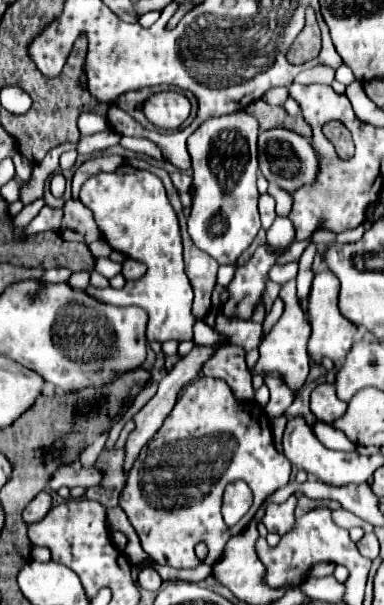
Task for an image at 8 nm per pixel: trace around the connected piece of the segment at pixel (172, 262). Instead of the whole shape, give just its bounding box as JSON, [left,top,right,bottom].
[79,165,193,341]

